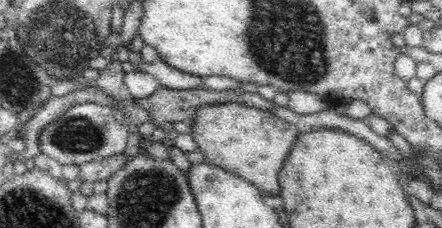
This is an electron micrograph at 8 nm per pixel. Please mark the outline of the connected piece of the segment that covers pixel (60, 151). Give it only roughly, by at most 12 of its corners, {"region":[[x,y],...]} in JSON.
{"region":[[84,102],[42,128],[42,153],[60,164],[120,154],[130,122]]}

